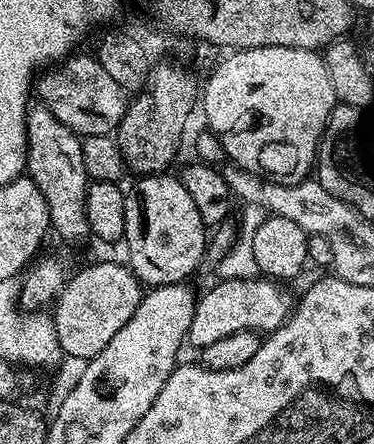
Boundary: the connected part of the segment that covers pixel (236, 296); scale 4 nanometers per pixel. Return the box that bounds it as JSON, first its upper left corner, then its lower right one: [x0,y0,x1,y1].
[189,278,293,350]

